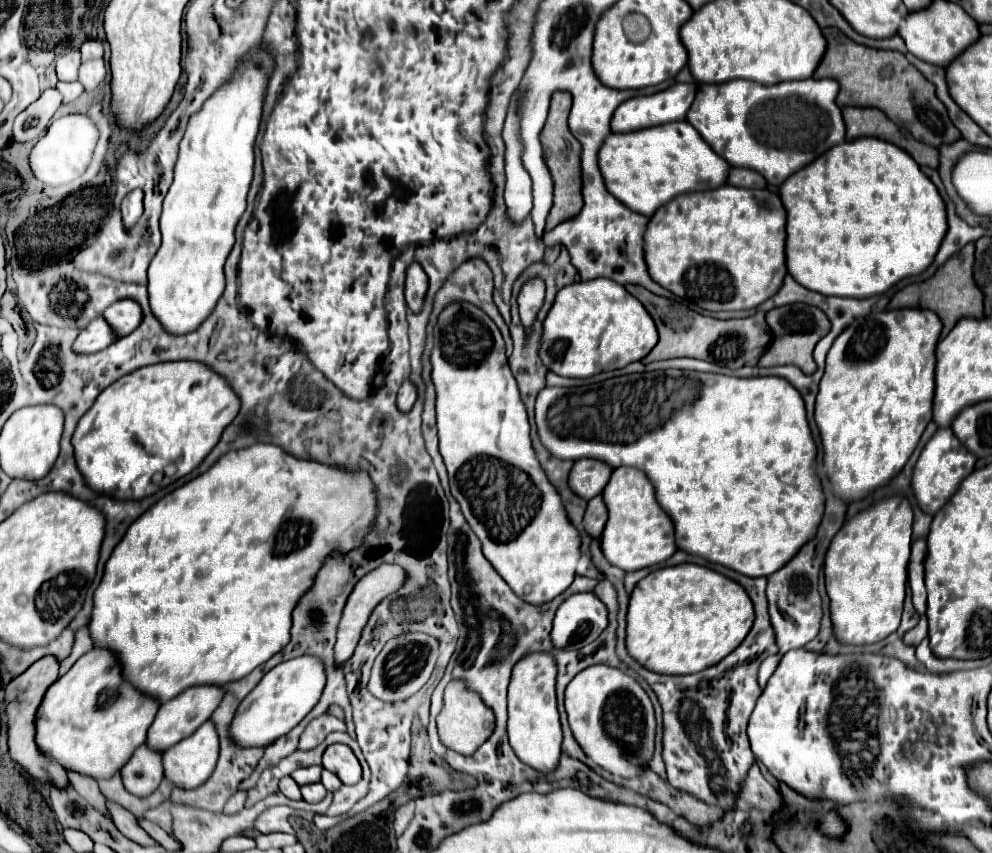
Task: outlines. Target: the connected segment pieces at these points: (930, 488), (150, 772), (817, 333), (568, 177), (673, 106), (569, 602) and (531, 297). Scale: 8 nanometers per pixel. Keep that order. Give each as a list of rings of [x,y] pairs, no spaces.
[[[952,429],[936,431],[936,435],[928,441],[924,451],[920,453],[918,463],[914,467],[914,475],[912,475],[912,489],[920,509],[924,513],[934,515],[956,493],[964,477],[968,477],[974,471],[974,463],[976,463],[976,457],[972,457],[972,453],[968,453],[968,449],[960,445]]]
[[[144,743],[140,751],[136,749],[136,753],[132,755],[132,761],[128,761],[128,765],[124,765],[120,773],[122,773],[124,789],[128,793],[136,797],[148,797],[156,791],[156,787],[164,777],[162,755],[148,749]]]
[[[806,303],[776,307],[776,309],[768,311],[766,315],[768,315],[768,323],[770,323],[774,341],[766,349],[766,353],[762,355],[758,365],[770,367],[770,365],[790,365],[790,363],[796,363],[806,375],[814,373],[816,365],[814,365],[814,359],[812,359],[812,349],[830,331],[828,317],[818,307],[810,307]]]
[[[556,91],[552,95],[548,121],[546,121],[542,135],[540,135],[542,145],[544,145],[544,159],[546,159],[546,165],[552,173],[552,179],[554,179],[554,205],[550,209],[550,215],[548,215],[546,229],[556,227],[558,221],[566,221],[568,217],[574,217],[582,209],[582,163],[580,163],[582,145],[568,129],[570,107],[572,107],[572,95],[566,91]]]
[[[676,83],[656,95],[634,97],[630,101],[624,101],[612,115],[612,131],[626,133],[670,121],[682,121],[686,119],[694,95],[696,85]]]
[[[594,593],[570,595],[556,611],[550,639],[558,649],[582,649],[608,625],[606,605]]]
[[[540,277],[528,279],[520,293],[518,293],[518,305],[520,305],[520,319],[524,323],[524,327],[530,327],[540,305],[544,301],[544,281]]]

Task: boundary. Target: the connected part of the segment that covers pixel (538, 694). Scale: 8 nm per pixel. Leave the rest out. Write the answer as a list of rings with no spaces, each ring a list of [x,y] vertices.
[[[532,653],[512,671],[508,687],[508,737],[518,759],[540,773],[554,773],[562,755],[562,727],[556,709],[556,665],[548,653]]]

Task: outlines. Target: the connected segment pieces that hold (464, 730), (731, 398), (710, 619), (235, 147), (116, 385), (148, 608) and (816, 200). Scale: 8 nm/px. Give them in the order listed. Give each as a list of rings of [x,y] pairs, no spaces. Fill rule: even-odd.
[[[450,681],[444,691],[444,707],[440,715],[436,717],[438,735],[442,745],[448,749],[460,753],[460,755],[472,755],[494,731],[494,713],[482,703],[478,693],[472,693],[466,689],[462,681]]]
[[[666,369],[666,371],[652,371],[652,373],[630,373],[622,377],[612,377],[608,381],[598,383],[598,391],[586,387],[544,387],[536,399],[536,427],[540,443],[552,453],[556,459],[598,459],[616,467],[636,467],[646,473],[646,477],[654,483],[656,501],[668,513],[674,523],[676,547],[688,551],[692,555],[700,555],[712,563],[720,563],[730,567],[746,577],[768,577],[784,563],[790,561],[792,553],[816,533],[822,513],[824,513],[824,495],[820,487],[820,479],[816,475],[816,445],[812,441],[804,401],[800,393],[788,385],[788,381],[780,377],[728,377],[718,373],[698,373],[698,371],[680,371],[680,369]]]
[[[682,563],[652,571],[636,583],[626,615],[626,649],[648,671],[688,675],[732,653],[748,635],[752,621],[752,601],[738,583],[712,569]]]
[[[264,45],[252,49],[246,57],[242,57],[238,61],[238,67],[236,73],[226,81],[226,85],[220,85],[216,89],[216,93],[212,93],[212,97],[208,97],[208,101],[204,101],[204,105],[200,107],[200,111],[196,115],[190,117],[188,121],[188,129],[184,133],[184,139],[180,143],[180,155],[178,155],[178,163],[176,163],[176,169],[174,169],[174,183],[168,191],[168,195],[164,197],[164,211],[162,211],[162,217],[160,217],[160,231],[162,231],[162,245],[158,249],[158,253],[154,255],[150,267],[148,267],[148,297],[150,297],[150,309],[154,313],[154,317],[160,321],[160,325],[164,327],[166,333],[170,335],[186,335],[186,333],[192,333],[194,329],[198,329],[204,321],[208,319],[208,315],[212,313],[212,309],[216,307],[222,291],[224,291],[224,261],[234,245],[234,227],[238,223],[238,219],[242,217],[242,213],[246,211],[246,195],[248,195],[248,189],[250,189],[250,183],[252,183],[252,177],[254,177],[254,143],[256,143],[256,135],[260,131],[260,123],[262,123],[262,109],[264,109],[264,101],[266,101],[266,93],[268,93],[268,83],[270,83],[270,77],[272,77],[272,69],[276,69],[276,61],[274,61],[274,55],[268,53],[270,49],[266,49]]]
[[[174,361],[136,369],[104,389],[104,393],[96,397],[92,409],[78,421],[72,435],[76,465],[86,485],[96,493],[116,497],[118,501],[144,499],[196,469],[212,451],[224,427],[232,421],[236,409],[240,409],[240,401],[236,401],[232,389],[224,385],[224,377],[212,373],[206,365],[196,361]]]
[[[256,443],[248,449],[226,453],[206,473],[198,475],[196,479],[188,481],[186,485],[170,493],[168,499],[158,501],[154,507],[150,507],[144,515],[140,515],[128,527],[128,533],[112,551],[112,557],[104,567],[102,581],[94,591],[94,607],[88,623],[90,637],[96,643],[94,647],[110,649],[116,653],[116,657],[122,657],[120,661],[122,661],[124,679],[128,679],[136,689],[140,689],[140,693],[146,693],[148,697],[154,697],[160,703],[166,703],[172,697],[178,697],[188,687],[224,685],[224,683],[242,679],[248,673],[252,673],[258,665],[266,663],[290,641],[292,609],[296,601],[304,595],[304,591],[312,585],[312,577],[316,575],[316,569],[320,569],[324,557],[334,549],[350,551],[356,545],[360,545],[362,537],[370,529],[374,511],[376,511],[376,495],[374,495],[374,485],[370,483],[368,473],[360,473],[360,471],[352,473],[352,471],[330,467],[330,465],[322,465],[318,461],[296,459],[284,453],[280,447],[268,445],[268,443]]]
[[[876,137],[844,141],[828,149],[828,153],[820,155],[812,165],[788,177],[788,181],[780,185],[780,197],[788,213],[788,273],[800,285],[824,295],[864,299],[886,293],[900,279],[926,271],[934,263],[940,243],[948,233],[946,203],[936,185],[904,149]]]

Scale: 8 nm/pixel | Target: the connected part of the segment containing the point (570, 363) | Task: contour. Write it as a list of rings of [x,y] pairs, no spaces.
[[[600,277],[560,289],[542,323],[538,353],[548,371],[560,377],[586,379],[640,361],[652,351],[656,341],[658,331],[652,317],[644,311],[644,305],[616,281]]]

